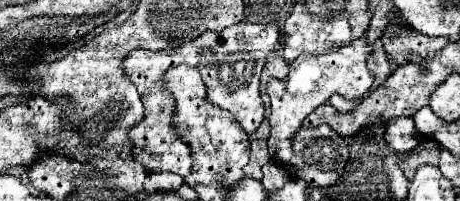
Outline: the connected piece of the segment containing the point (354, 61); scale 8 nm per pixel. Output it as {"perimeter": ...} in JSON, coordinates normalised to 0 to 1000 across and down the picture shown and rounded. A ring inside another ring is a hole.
{"perimeter":[[[796,179],[778,189],[774,209],[761,209],[757,229],[743,229],[730,259],[704,259],[704,269],[657,269],[630,318],[630,358],[617,398],[587,388],[583,408],[583,478],[587,478],[587,687],[583,687],[583,756],[591,796],[609,816],[626,816],[639,746],[635,697],[643,657],[657,627],[657,597],[696,517],[713,507],[722,468],[739,468],[757,498],[787,488],[800,438],[813,408],[809,358],[796,328],[796,289],[809,259],[809,219]]]}

